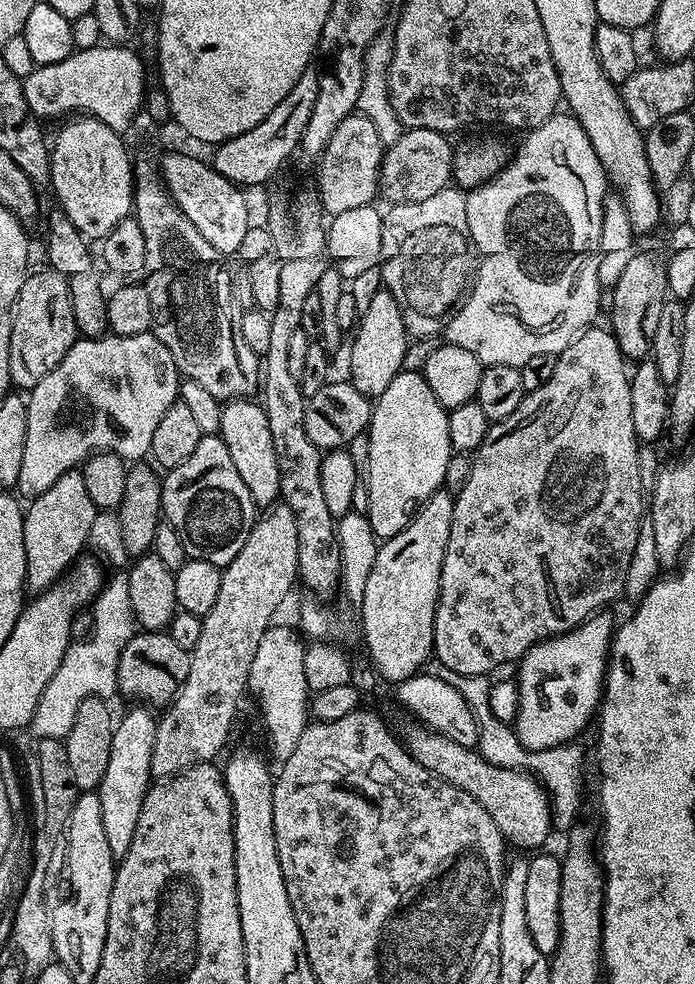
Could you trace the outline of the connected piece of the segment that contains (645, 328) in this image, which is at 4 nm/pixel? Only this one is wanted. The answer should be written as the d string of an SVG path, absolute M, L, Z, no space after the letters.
M640 251L632 254L625 271L610 292L612 296L610 330L618 342L620 352L630 362L638 362L651 353L655 327L658 326L659 315L668 292L667 271L663 263L661 261L659 263L652 255Z

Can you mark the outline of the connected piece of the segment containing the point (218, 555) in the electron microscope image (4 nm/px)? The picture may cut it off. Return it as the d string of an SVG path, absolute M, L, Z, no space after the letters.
M219 434L201 435L190 458L167 469L160 486L160 511L166 523L174 526L174 534L178 534L182 550L186 550L189 560L210 562L222 570L231 560L238 558L238 550L246 546L246 538L258 519L258 506L252 501L250 490L246 490L246 482L242 482L242 477L238 475L238 469L230 458L230 450L226 450L226 442Z

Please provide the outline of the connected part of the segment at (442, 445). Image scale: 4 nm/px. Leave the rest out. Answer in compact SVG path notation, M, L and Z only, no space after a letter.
M401 370L394 382L386 386L382 395L375 397L372 419L367 429L368 436L368 511L366 517L373 534L381 541L389 540L412 521L412 515L422 507L430 494L441 491L446 478L446 462L452 457L452 443L448 430L448 412L434 398L430 386L426 386L419 371Z

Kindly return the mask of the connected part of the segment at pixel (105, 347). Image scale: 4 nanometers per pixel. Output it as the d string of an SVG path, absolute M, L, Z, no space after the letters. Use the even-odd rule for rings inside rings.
M151 331L129 336L103 334L95 339L78 338L70 350L66 350L62 362L58 362L58 366L54 366L54 370L27 393L26 446L22 450L22 470L16 483L19 495L27 498L41 496L58 482L62 474L83 465L97 452L112 452L125 462L147 457L152 451L154 429L158 422L162 422L162 414L177 403L181 379L174 358L170 358L170 350L166 350ZM68 392L73 402L84 408L81 420L68 420Z

